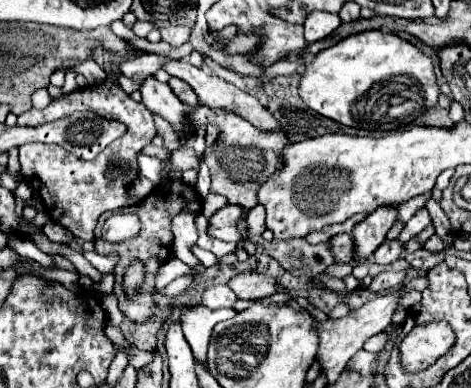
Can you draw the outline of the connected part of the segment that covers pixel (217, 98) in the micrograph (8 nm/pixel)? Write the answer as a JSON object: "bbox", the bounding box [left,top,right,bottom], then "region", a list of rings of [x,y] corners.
{"bbox":[163,59,281,129],"region":[[[171,59],[171,61],[167,61],[167,65],[163,65],[163,69],[165,69],[169,75],[187,81],[187,83],[191,85],[191,89],[197,93],[201,105],[207,105],[207,107],[213,107],[213,109],[217,109],[217,107],[221,107],[221,109],[229,109],[229,111],[233,111],[233,113],[237,113],[237,115],[243,115],[249,123],[253,123],[253,125],[259,127],[259,129],[261,129],[261,127],[263,127],[263,129],[273,129],[273,127],[279,129],[279,127],[281,127],[281,125],[273,119],[273,115],[269,113],[269,109],[263,107],[253,95],[249,95],[247,91],[237,89],[235,85],[223,81],[221,77],[207,75],[203,69],[193,67],[193,65],[189,65],[189,63],[181,61],[181,59]]]}

